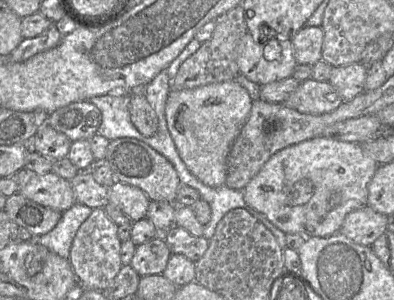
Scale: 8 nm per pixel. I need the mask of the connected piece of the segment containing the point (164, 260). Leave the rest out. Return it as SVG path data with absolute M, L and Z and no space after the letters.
M153 238L136 246L130 265L140 277L160 275L164 272L171 254L165 241Z

